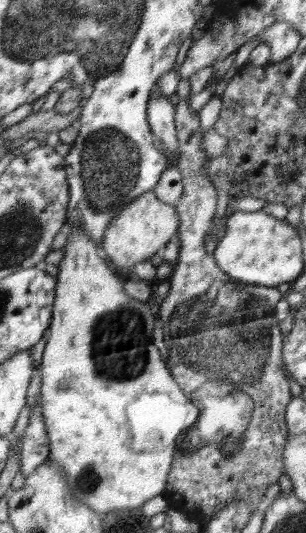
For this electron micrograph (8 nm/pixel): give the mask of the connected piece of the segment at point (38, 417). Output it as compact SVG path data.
M37 403L31 411L29 424L25 428L21 442L20 470L24 478L27 478L41 462L45 462L48 455L49 438L45 430L41 403Z

